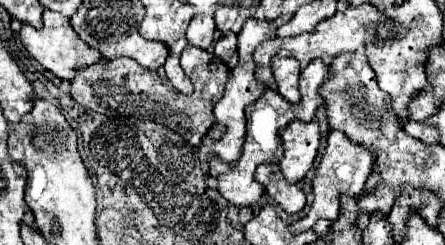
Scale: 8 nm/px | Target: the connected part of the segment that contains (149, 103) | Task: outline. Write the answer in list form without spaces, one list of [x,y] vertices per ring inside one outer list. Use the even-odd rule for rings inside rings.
[[[206,51],[206,57],[212,57],[212,67],[210,67],[212,77],[202,81],[202,85],[196,87],[192,95],[182,95],[178,91],[172,91],[172,87],[160,81],[158,73],[138,67],[134,59],[102,61],[102,63],[78,69],[74,79],[70,81],[70,95],[78,105],[90,111],[112,115],[112,117],[136,115],[142,119],[152,119],[180,133],[190,145],[200,145],[202,137],[208,133],[208,129],[214,123],[212,107],[222,97],[226,79],[230,75],[230,69],[222,59],[218,59],[214,53],[208,53],[208,51]]]

